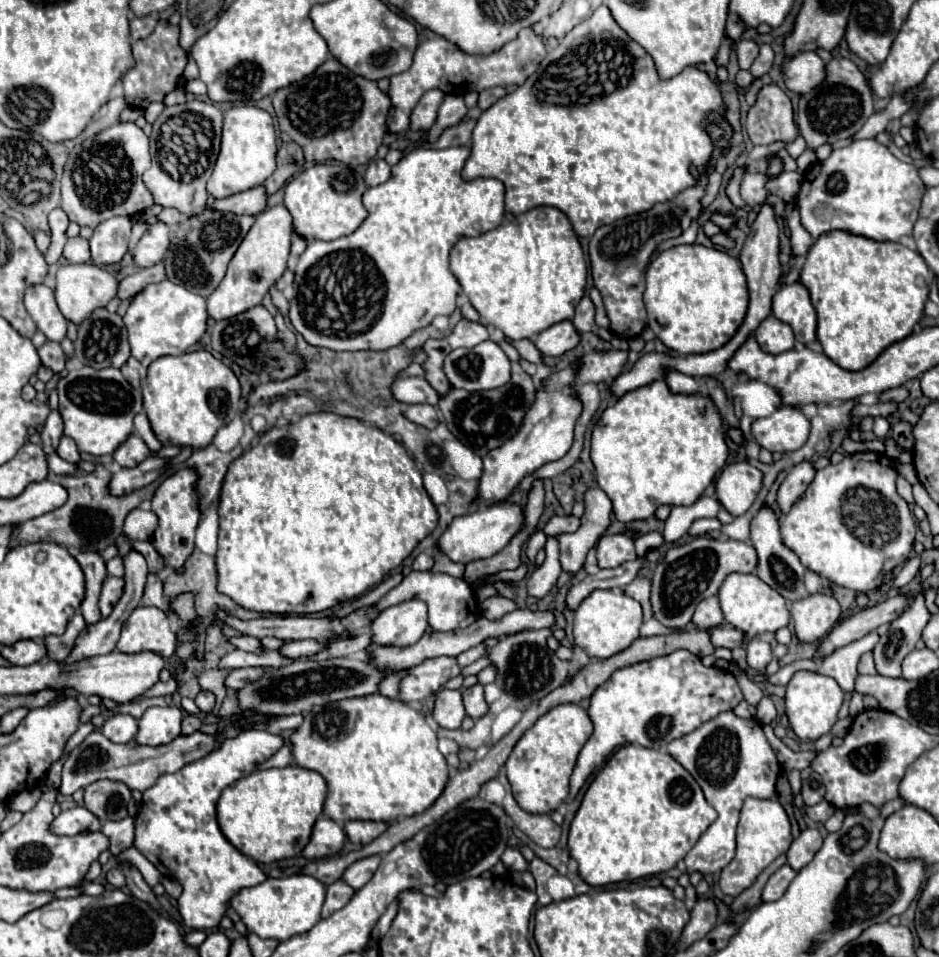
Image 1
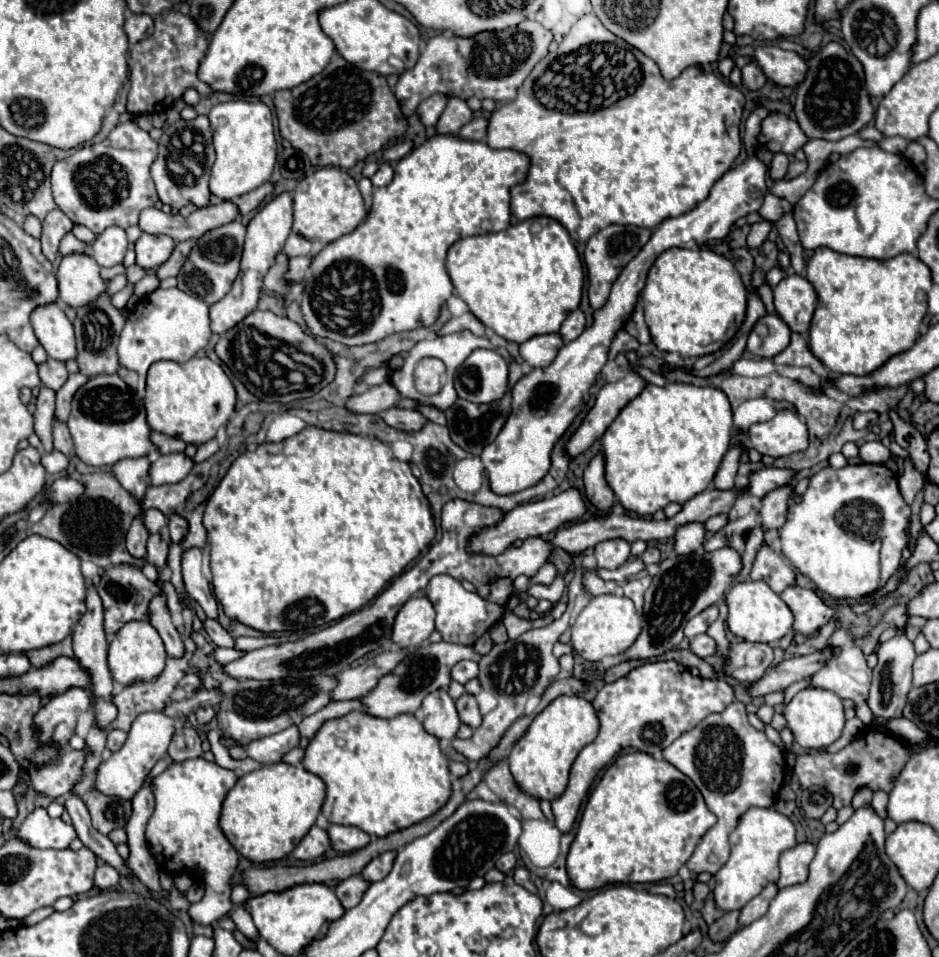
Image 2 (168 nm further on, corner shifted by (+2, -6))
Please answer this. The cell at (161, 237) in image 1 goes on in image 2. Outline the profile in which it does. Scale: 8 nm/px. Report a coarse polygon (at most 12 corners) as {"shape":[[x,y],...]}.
{"shape":[[142,234],[136,264],[156,270],[174,250],[170,236]]}

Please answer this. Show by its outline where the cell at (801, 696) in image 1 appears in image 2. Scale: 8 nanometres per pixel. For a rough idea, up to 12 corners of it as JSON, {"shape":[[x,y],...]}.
{"shape":[[800,690],[784,718],[802,748],[824,750],[844,728],[842,698]]}

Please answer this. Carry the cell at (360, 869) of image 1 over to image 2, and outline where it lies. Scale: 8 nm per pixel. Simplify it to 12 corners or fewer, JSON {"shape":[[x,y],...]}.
{"shape":[[384,852],[362,870],[366,882],[390,872],[396,852]]}

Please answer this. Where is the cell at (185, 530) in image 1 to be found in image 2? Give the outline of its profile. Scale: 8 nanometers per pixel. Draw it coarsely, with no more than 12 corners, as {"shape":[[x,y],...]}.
{"shape":[[168,516],[170,542],[184,540],[188,520]]}

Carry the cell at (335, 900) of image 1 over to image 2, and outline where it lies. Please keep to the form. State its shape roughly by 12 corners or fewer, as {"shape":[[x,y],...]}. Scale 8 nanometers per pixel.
{"shape":[[358,874],[342,880],[334,892],[350,910],[362,900],[368,882]]}

